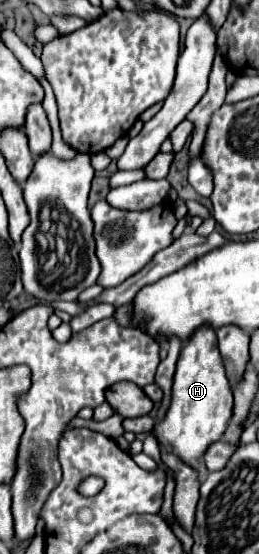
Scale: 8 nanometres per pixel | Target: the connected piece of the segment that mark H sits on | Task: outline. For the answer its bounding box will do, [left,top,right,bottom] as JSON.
[153,327,233,475]

